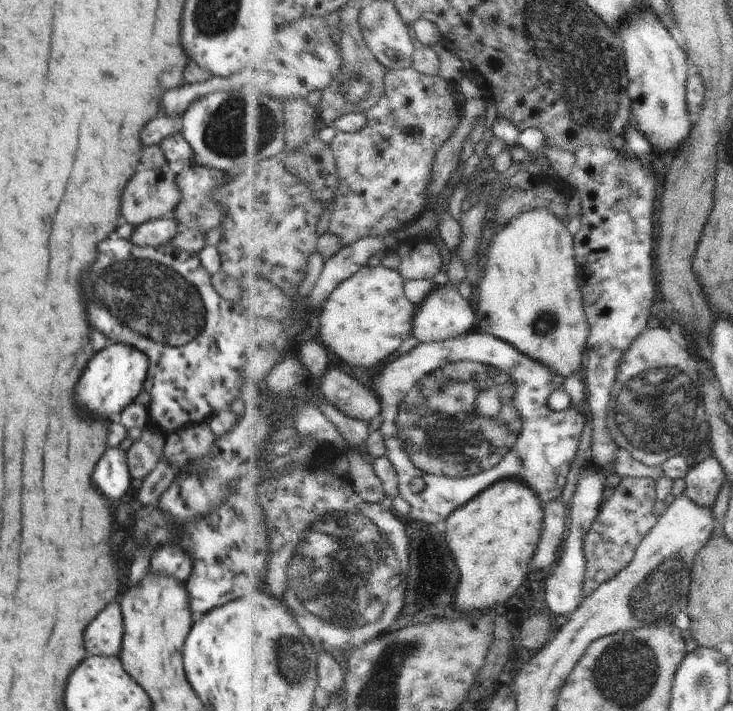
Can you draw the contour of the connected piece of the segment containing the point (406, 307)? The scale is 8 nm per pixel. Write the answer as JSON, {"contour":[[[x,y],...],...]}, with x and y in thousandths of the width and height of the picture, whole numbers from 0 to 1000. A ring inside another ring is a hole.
{"contour":[[[499,373],[491,383],[467,395],[437,439],[438,474],[445,491],[483,518],[516,518],[521,509],[527,509],[538,495],[546,492],[546,487],[559,473],[563,473],[569,440],[573,436],[573,430],[557,419],[554,398],[553,387],[544,377],[527,377],[523,373]]]}

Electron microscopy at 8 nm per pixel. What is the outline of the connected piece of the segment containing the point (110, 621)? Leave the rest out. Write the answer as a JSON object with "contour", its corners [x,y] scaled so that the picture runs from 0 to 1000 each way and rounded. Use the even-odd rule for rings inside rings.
{"contour":[[[150,847],[115,889],[115,903],[120,920],[142,920],[162,925],[166,906],[166,864],[161,847]]]}

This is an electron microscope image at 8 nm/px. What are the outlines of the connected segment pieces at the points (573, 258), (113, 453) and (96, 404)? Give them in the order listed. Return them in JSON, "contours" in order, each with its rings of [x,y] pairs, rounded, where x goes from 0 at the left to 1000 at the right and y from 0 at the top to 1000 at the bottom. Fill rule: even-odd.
{"contours":[[[[737,294],[712,301],[667,343],[667,361],[655,408],[652,460],[656,466],[700,482],[711,495],[746,512],[775,532],[798,523],[808,459],[798,436],[793,408],[793,373],[787,360],[787,331],[752,295]]],[[[161,626],[147,630],[128,661],[128,681],[147,703],[166,700],[180,681],[172,639],[173,636],[161,630]]],[[[153,482],[142,492],[136,492],[112,523],[104,543],[104,568],[117,582],[131,582],[131,585],[145,585],[145,588],[156,582],[162,585],[166,577],[177,571],[183,560],[195,549],[202,518],[205,518],[205,509],[196,495],[172,482]]]]}

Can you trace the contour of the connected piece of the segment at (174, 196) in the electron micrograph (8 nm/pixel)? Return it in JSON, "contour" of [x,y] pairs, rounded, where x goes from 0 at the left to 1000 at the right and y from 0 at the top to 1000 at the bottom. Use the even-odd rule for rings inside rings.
{"contour":[[[228,232],[210,239],[188,239],[166,276],[166,304],[172,312],[188,318],[233,304],[247,283],[240,250]]]}

